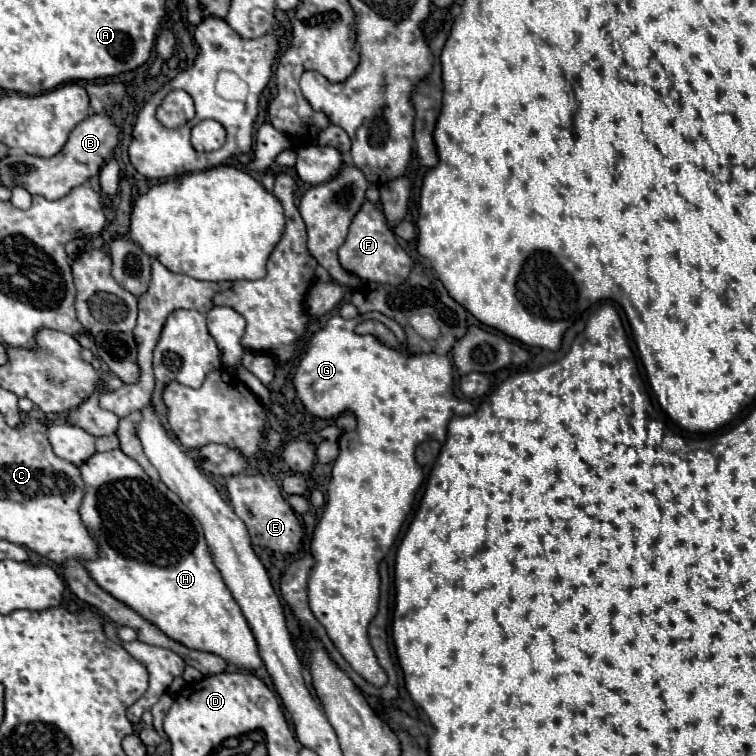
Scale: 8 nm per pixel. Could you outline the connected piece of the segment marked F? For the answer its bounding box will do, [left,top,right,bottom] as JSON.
[338,200,414,284]

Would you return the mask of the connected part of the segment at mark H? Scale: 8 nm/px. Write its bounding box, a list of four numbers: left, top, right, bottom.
[78,448,262,668]

